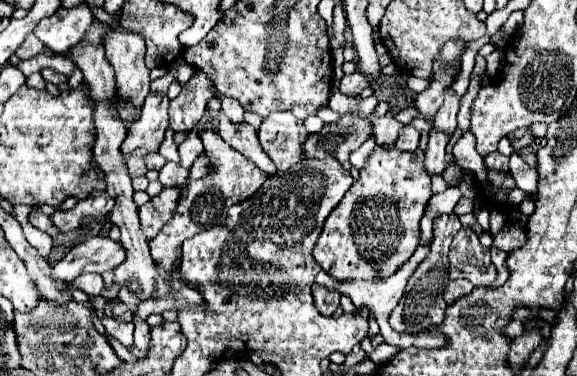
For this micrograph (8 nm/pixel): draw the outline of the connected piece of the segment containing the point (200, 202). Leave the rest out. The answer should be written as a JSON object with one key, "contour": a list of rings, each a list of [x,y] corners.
{"contour":[[[209,126],[207,130],[199,132],[199,136],[205,144],[207,154],[213,154],[213,158],[217,158],[217,174],[213,174],[213,178],[205,178],[201,182],[191,182],[185,188],[173,218],[163,226],[163,230],[157,234],[157,238],[149,240],[151,256],[159,264],[161,272],[163,274],[179,274],[181,284],[187,284],[187,280],[183,280],[183,274],[181,274],[181,268],[179,268],[183,240],[191,238],[191,232],[201,232],[201,230],[207,230],[209,226],[217,224],[219,222],[219,210],[229,210],[229,206],[253,196],[263,186],[263,182],[269,178],[263,170],[259,170],[243,154],[239,154],[227,142],[223,142],[215,126]]]}

